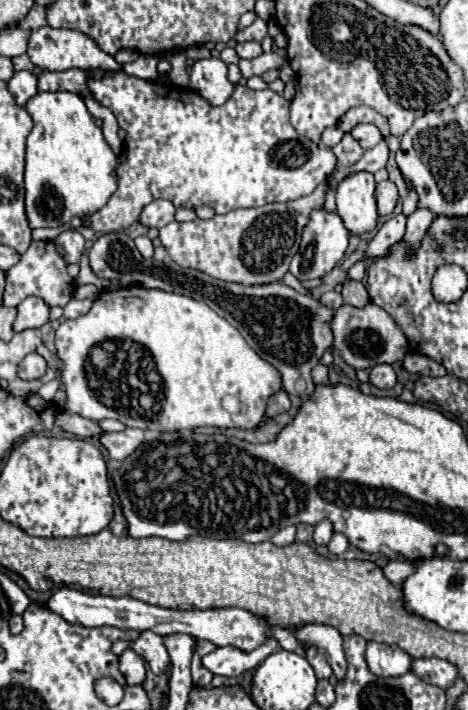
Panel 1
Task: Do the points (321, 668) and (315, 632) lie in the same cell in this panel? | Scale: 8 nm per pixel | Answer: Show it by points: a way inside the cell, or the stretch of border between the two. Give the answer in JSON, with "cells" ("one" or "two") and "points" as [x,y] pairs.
{"cells":"two","points":[[306,650],[313,648],[322,655],[325,655],[330,667],[333,669],[333,674]]}

